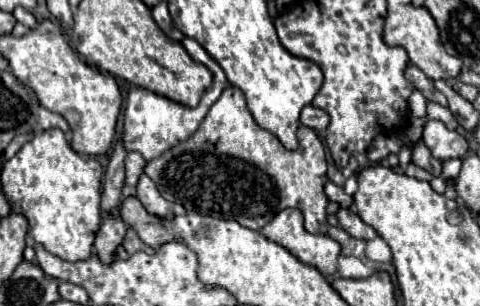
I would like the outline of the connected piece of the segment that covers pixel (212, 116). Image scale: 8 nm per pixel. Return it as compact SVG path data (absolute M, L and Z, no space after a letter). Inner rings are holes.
M227 86L219 100L209 108L207 116L199 124L197 132L173 146L171 150L163 152L163 156L147 162L145 174L155 182L161 196L181 204L187 214L201 214L211 218L235 220L245 228L261 230L267 222L271 222L281 210L285 208L299 208L305 218L305 230L317 234L319 228L327 222L327 196L324 186L327 182L327 160L324 143L317 136L315 130L307 126L299 126L299 148L287 150L279 144L279 138L263 128L259 128L245 104L245 96L239 88Z

